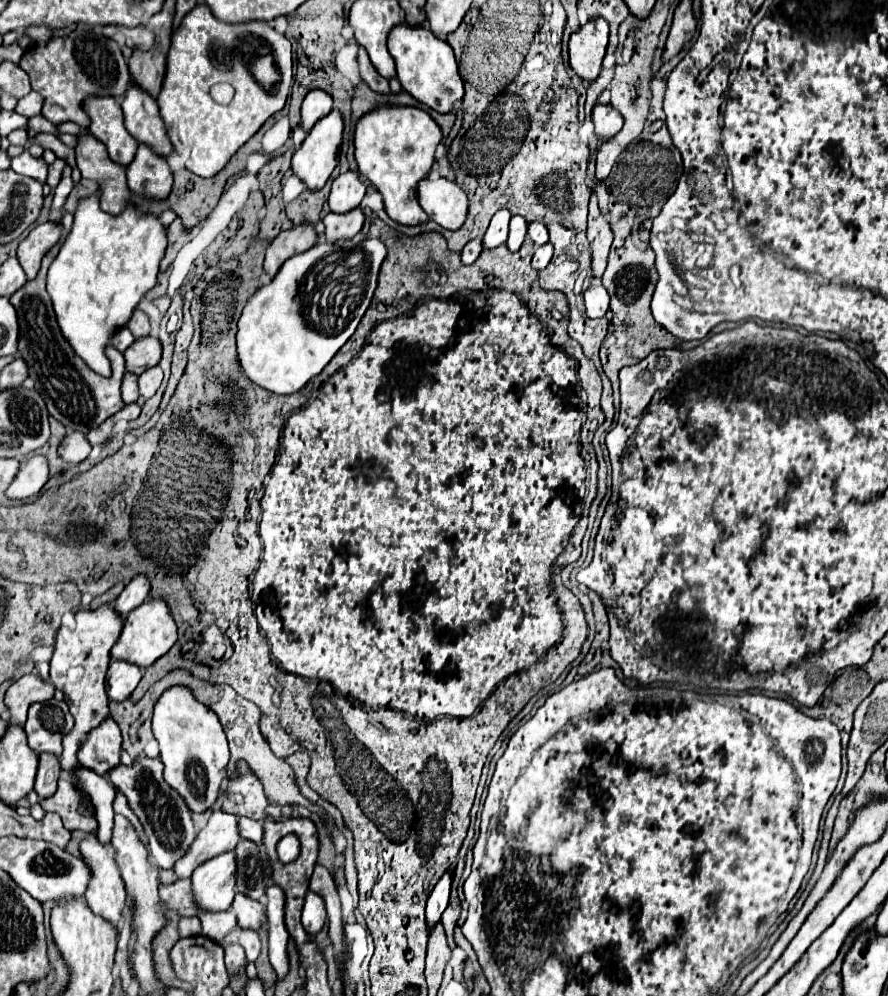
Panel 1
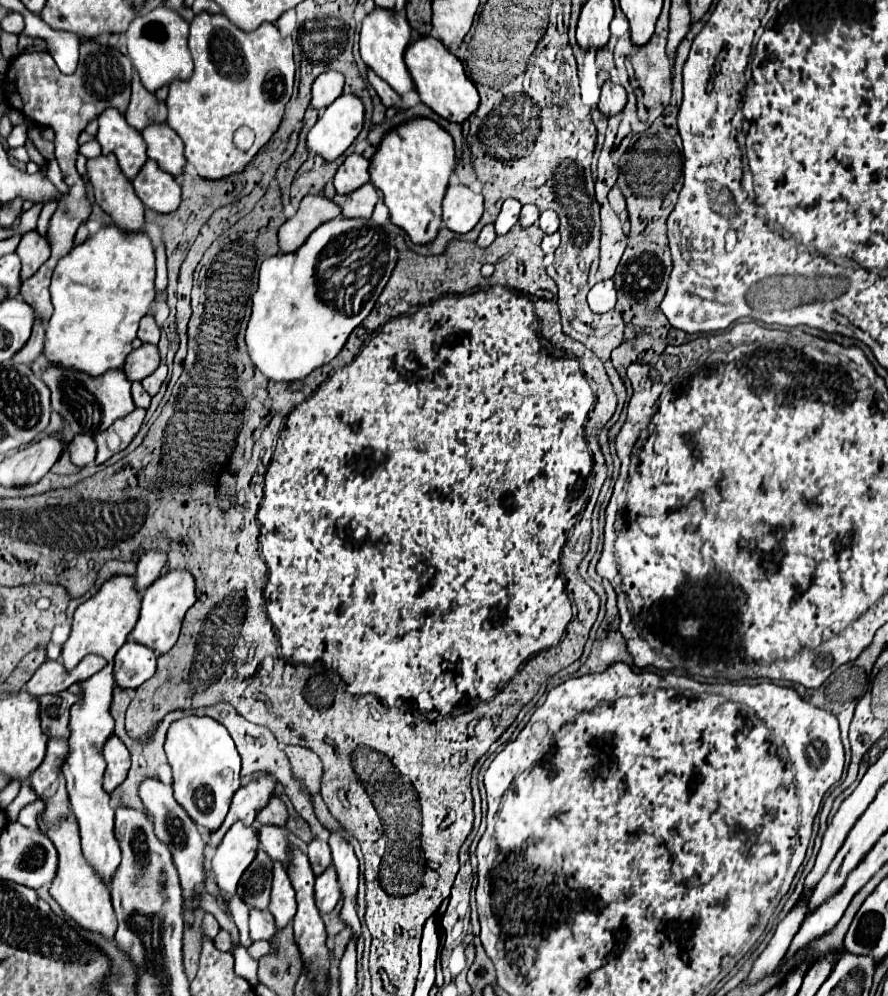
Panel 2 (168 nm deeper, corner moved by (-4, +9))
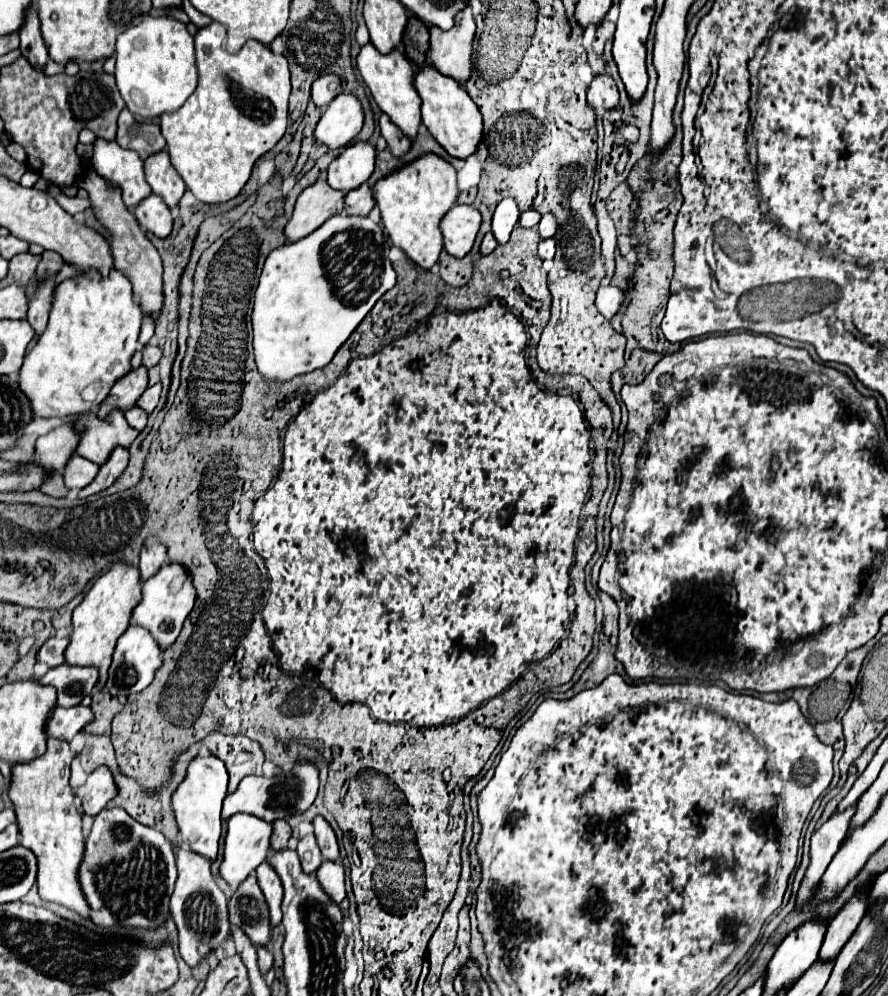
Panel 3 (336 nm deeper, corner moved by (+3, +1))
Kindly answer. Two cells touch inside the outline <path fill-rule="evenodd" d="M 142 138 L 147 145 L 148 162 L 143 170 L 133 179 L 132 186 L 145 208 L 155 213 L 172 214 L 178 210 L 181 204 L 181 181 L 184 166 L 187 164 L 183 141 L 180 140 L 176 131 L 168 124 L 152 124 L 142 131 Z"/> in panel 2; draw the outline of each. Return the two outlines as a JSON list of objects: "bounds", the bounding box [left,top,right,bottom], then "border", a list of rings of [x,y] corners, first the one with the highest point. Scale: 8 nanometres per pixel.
[{"bounds":[142,124,187,179],"border":[[[152,124],[142,131],[142,138],[147,145],[147,157],[156,162],[157,168],[182,179],[184,166],[187,164],[183,141],[168,124]]]},{"bounds":[132,160,181,214],"border":[[[151,160],[133,179],[132,186],[145,208],[155,213],[172,214],[181,204],[181,181],[161,171]]]}]

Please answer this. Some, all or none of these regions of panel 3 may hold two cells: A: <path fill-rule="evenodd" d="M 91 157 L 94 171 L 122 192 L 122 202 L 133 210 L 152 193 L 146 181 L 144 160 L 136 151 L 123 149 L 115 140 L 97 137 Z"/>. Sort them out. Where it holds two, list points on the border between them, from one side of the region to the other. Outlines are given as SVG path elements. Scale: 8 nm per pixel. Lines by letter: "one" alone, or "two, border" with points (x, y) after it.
A: one

